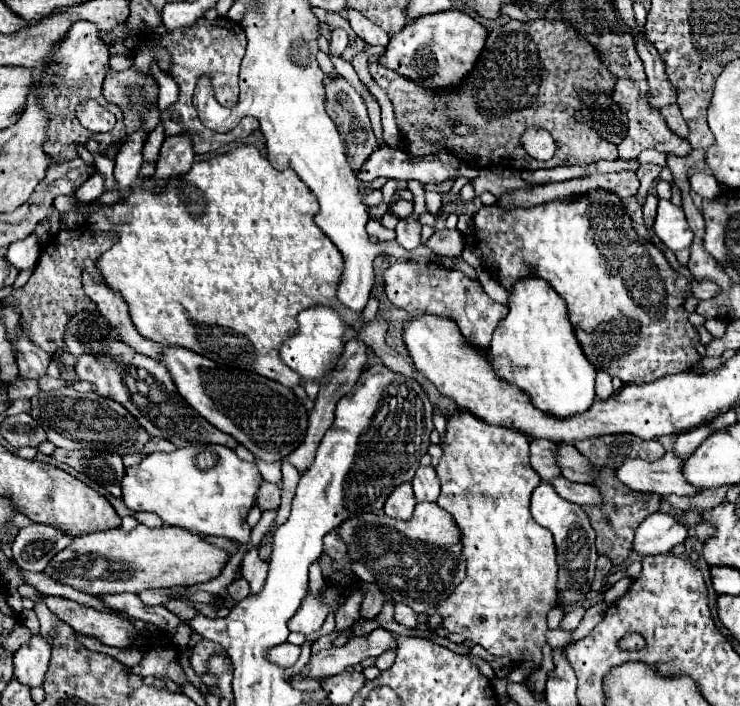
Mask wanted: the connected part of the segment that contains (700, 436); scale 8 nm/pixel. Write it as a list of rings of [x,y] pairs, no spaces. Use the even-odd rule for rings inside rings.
[[[699,426],[695,430],[689,430],[689,432],[681,432],[677,434],[677,440],[673,442],[671,446],[671,452],[677,456],[677,458],[685,458],[689,454],[695,452],[695,448],[707,440],[715,430],[711,426]]]

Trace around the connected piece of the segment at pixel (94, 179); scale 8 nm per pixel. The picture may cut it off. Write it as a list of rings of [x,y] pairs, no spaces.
[[[95,172],[95,174],[75,192],[75,198],[81,200],[81,202],[93,202],[93,200],[97,200],[97,198],[103,194],[103,190],[105,190],[105,178],[103,178],[103,174]]]

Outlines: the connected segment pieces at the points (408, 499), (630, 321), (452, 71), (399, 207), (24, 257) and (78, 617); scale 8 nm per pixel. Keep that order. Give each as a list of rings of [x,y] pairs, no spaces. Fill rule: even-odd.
[[[403,482],[401,486],[397,486],[391,496],[387,498],[383,510],[387,516],[395,516],[395,518],[401,518],[401,520],[407,520],[411,518],[413,514],[413,508],[415,508],[415,496],[413,496],[413,486],[411,482]]]
[[[597,188],[577,198],[555,198],[545,204],[513,210],[483,206],[473,216],[473,224],[481,246],[483,268],[493,272],[501,286],[507,284],[507,292],[511,292],[521,278],[539,276],[567,302],[577,342],[595,370],[617,376],[625,384],[639,384],[689,370],[699,360],[691,344],[697,332],[687,320],[689,312],[683,308],[689,282],[671,270],[657,246],[635,232],[633,220],[627,208],[623,210],[623,202],[615,192]]]
[[[461,10],[425,14],[415,18],[415,22],[405,24],[403,30],[391,36],[385,54],[379,58],[379,64],[423,84],[425,88],[457,86],[473,70],[485,38],[487,30]]]
[[[397,200],[393,206],[391,206],[391,212],[397,214],[399,218],[407,218],[413,214],[413,202],[409,200]]]
[[[29,234],[27,238],[17,240],[9,246],[5,260],[11,262],[11,266],[15,266],[19,272],[23,272],[23,270],[33,270],[35,268],[37,260],[39,260],[39,254],[41,254],[41,246],[37,242],[37,236]]]
[[[22,585],[17,590],[23,598],[45,602],[47,608],[59,620],[67,622],[77,634],[95,638],[101,644],[111,646],[111,648],[129,648],[131,646],[131,638],[133,638],[131,624],[119,616],[107,614],[107,612],[97,612],[89,606],[77,604],[67,598],[39,596],[39,592],[29,585]]]

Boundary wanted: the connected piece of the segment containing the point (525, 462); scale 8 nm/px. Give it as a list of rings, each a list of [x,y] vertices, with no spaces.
[[[455,412],[447,422],[447,432],[441,442],[443,456],[437,464],[437,476],[441,480],[441,496],[437,504],[447,510],[459,526],[463,558],[467,562],[465,580],[455,586],[451,596],[437,606],[443,620],[443,628],[451,634],[459,634],[465,642],[483,646],[493,656],[511,656],[515,666],[533,662],[541,668],[541,648],[547,642],[545,634],[547,612],[557,606],[557,550],[553,536],[547,528],[539,526],[531,512],[527,494],[541,482],[539,474],[529,464],[527,438],[511,428],[489,426],[469,412]]]

